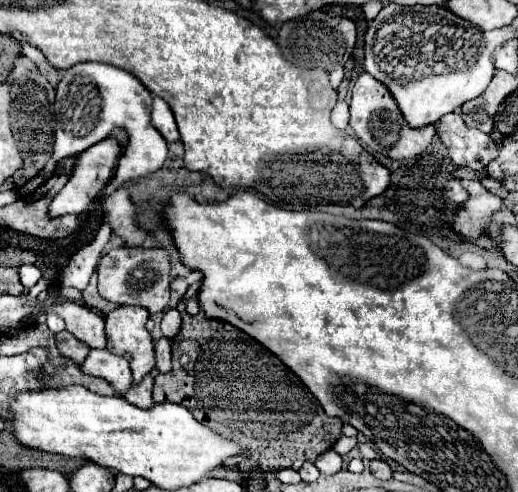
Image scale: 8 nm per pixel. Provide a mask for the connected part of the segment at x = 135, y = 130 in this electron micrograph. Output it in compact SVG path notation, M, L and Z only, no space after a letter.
M82 62L72 66L70 70L64 72L56 88L54 112L56 112L58 138L54 138L52 156L42 168L42 172L24 184L22 194L30 194L40 184L44 184L52 176L58 160L84 152L86 148L104 140L116 126L128 132L128 144L122 156L118 158L116 180L122 184L130 178L140 178L156 172L158 168L162 168L168 156L168 144L166 140L162 140L162 134L150 124L150 110L152 110L152 94L130 72L102 62Z

